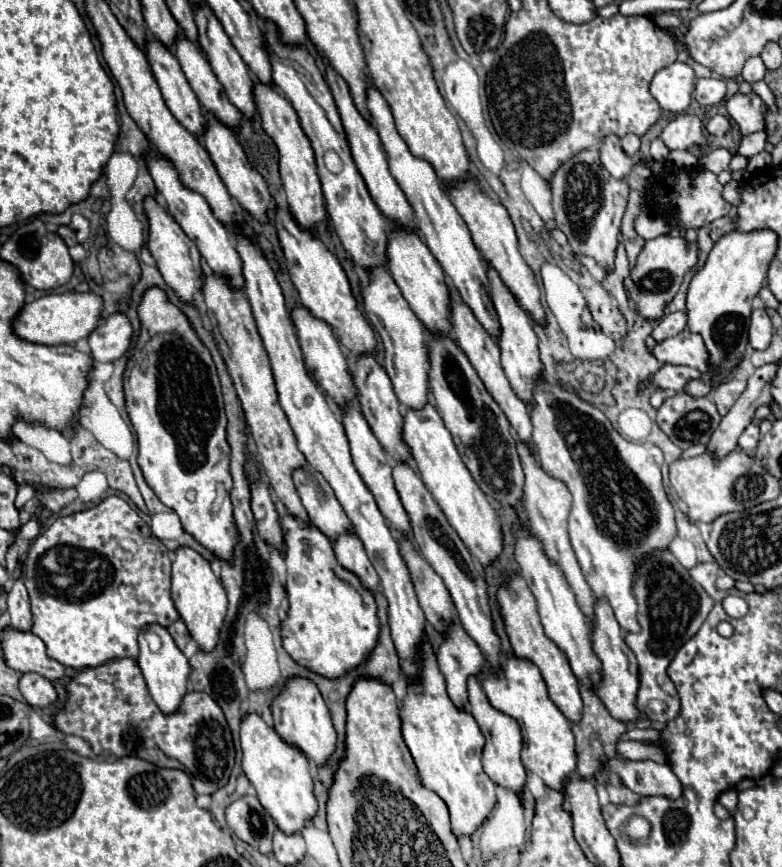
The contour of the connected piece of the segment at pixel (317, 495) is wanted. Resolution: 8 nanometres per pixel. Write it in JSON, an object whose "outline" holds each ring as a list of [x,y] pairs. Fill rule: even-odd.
{"outline":[[[310,464],[296,468],[292,472],[292,480],[298,496],[302,498],[310,522],[318,526],[330,540],[334,540],[340,532],[352,528],[340,502],[336,500],[334,490],[324,480],[324,476],[316,472]]]}

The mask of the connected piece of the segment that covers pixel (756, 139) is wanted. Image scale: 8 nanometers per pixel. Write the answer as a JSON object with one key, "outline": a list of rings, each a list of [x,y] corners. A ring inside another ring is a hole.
{"outline":[[[754,132],[754,134],[746,136],[746,138],[742,138],[736,154],[738,156],[746,156],[746,158],[754,156],[754,154],[764,150],[764,144],[766,144],[766,132]]]}

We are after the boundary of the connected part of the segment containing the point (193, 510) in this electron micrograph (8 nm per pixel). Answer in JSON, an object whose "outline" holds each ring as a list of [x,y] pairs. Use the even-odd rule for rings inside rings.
{"outline":[[[152,286],[144,292],[138,304],[138,318],[140,336],[124,372],[126,410],[138,436],[138,466],[160,502],[180,516],[182,528],[190,532],[202,546],[210,548],[218,558],[230,560],[232,548],[238,542],[238,532],[232,522],[232,504],[228,498],[232,488],[228,470],[230,448],[226,442],[226,414],[214,360],[210,350],[194,332],[188,316],[178,306],[168,302],[168,296],[162,288]],[[220,484],[226,496],[218,502]]]}

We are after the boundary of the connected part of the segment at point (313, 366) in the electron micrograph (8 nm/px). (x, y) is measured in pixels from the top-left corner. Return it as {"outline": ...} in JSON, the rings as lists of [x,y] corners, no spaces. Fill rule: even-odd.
{"outline":[[[304,306],[292,308],[290,316],[294,322],[294,330],[296,330],[302,354],[304,354],[306,368],[310,370],[310,374],[314,376],[318,386],[322,390],[326,390],[334,398],[334,402],[342,408],[348,400],[354,398],[356,388],[352,384],[352,376],[348,372],[348,362],[346,362],[346,356],[342,354],[336,334],[332,332],[332,328],[328,328],[328,324],[324,324],[324,320],[316,320],[316,316],[312,316],[312,312],[308,312],[308,308],[304,308]]]}

